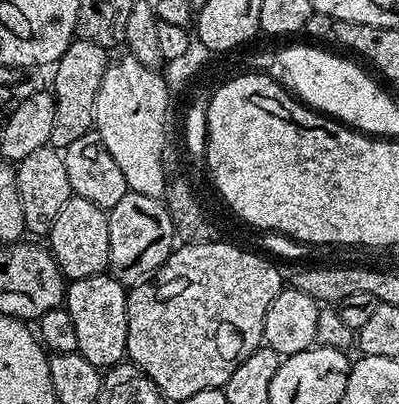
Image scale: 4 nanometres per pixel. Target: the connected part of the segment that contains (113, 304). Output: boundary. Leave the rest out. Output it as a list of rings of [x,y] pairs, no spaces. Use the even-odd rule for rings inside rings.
[[[104,271],[71,281],[65,289],[65,308],[73,318],[77,330],[77,347],[93,367],[106,371],[127,357],[127,336],[129,319],[127,318],[128,290],[110,272]]]

